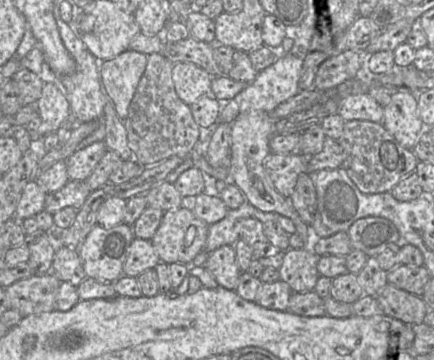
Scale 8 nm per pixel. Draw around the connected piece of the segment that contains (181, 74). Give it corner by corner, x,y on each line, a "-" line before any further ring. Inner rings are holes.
174,63
172,78
177,95
188,105
211,94
211,83
214,77
194,63

